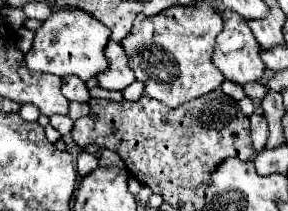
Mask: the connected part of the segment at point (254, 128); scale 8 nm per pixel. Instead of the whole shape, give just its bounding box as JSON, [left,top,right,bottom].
[250,114,268,154]

